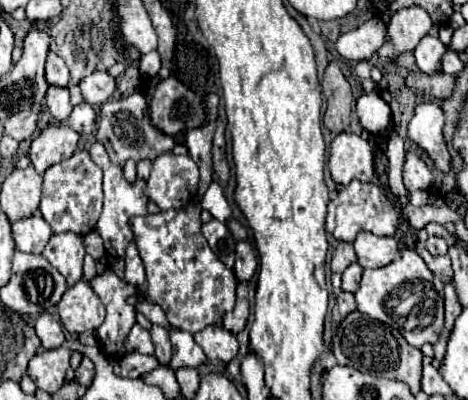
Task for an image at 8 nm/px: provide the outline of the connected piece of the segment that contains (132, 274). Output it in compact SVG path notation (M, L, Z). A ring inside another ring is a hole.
M131 243L127 247L127 257L125 257L125 281L131 287L141 287L145 283L145 269L143 269L143 261L139 257L139 251L135 247L135 243Z

